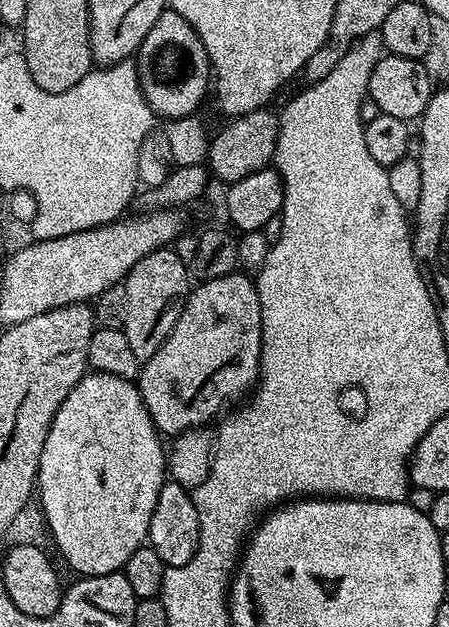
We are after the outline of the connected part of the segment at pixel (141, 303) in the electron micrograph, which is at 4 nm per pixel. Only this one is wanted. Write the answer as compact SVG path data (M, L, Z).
M161 247L158 251L148 253L148 257L140 257L140 261L136 261L136 265L132 265L126 274L124 286L128 293L128 317L124 320L122 331L127 335L128 345L139 361L150 359L152 353L164 345L168 333L172 333L192 290L190 270L174 249Z

